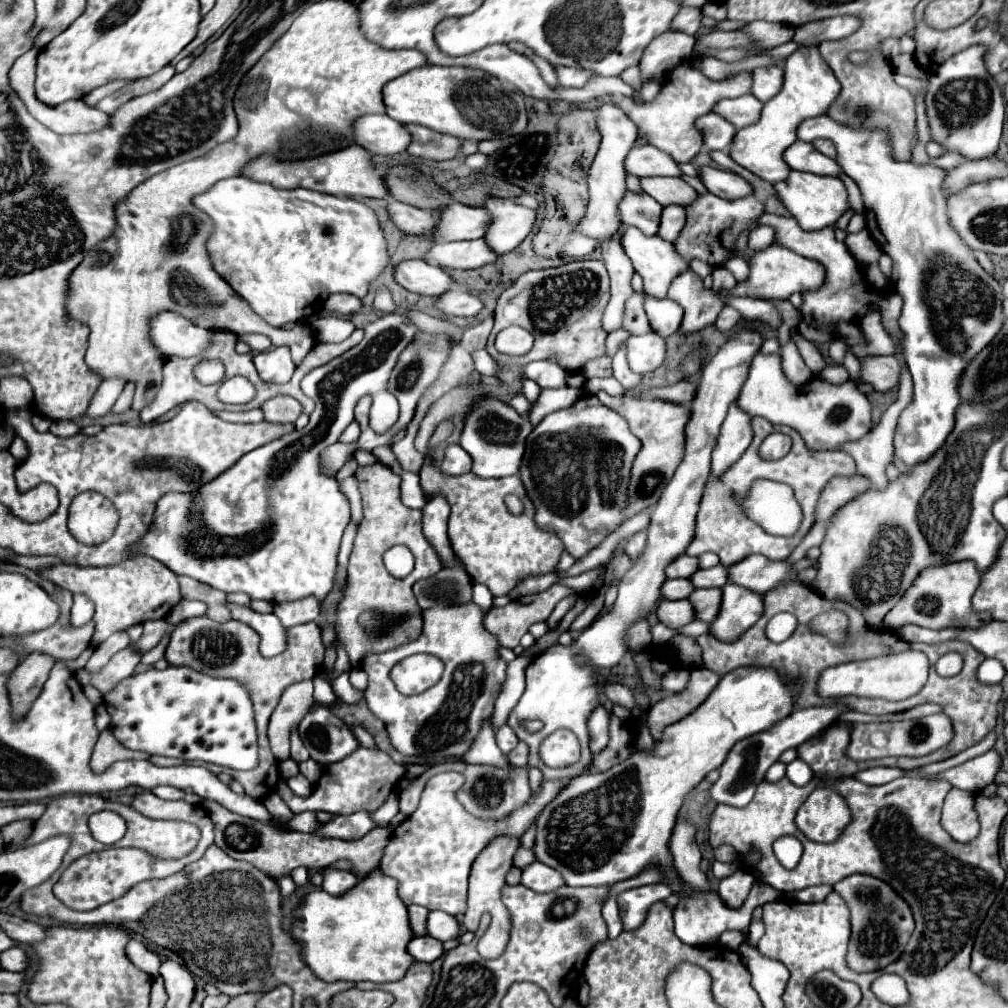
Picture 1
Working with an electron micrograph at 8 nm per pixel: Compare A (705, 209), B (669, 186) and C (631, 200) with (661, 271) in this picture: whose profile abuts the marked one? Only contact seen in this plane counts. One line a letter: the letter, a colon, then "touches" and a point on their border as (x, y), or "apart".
A: touches (678, 254)
B: apart
C: touches (640, 230)

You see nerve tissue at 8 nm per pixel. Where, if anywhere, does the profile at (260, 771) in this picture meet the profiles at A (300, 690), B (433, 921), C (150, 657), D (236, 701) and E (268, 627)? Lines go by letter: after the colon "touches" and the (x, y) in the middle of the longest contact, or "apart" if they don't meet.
A: touches (272, 713)
B: apart
C: touches (167, 644)
D: touches (252, 706)
E: touches (259, 639)

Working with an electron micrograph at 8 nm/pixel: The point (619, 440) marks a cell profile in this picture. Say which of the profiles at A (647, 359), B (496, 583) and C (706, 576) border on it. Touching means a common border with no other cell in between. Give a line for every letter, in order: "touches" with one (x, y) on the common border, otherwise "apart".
A: apart
B: touches (534, 513)
C: apart

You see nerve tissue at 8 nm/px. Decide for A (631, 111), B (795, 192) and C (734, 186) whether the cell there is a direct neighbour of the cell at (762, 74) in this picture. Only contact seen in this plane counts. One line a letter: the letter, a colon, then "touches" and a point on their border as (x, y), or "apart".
A: touches (751, 81)
B: apart
C: apart

